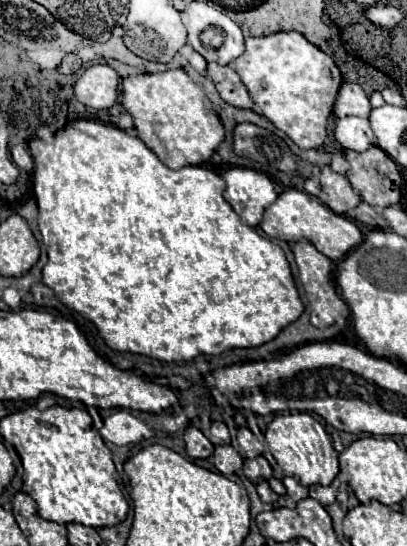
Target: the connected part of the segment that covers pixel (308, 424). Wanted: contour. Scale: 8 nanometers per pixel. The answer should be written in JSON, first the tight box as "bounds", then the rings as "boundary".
{"bounds":[265,411,339,486],"boundary":[[[292,411],[286,414],[278,414],[266,428],[266,449],[265,452],[272,452],[273,458],[268,458],[273,471],[275,466],[279,467],[285,476],[294,476],[298,478],[304,486],[312,486],[312,484],[320,484],[320,486],[328,486],[332,484],[332,480],[339,473],[339,454],[335,451],[332,445],[330,435],[325,427],[321,425],[308,412]]]}

